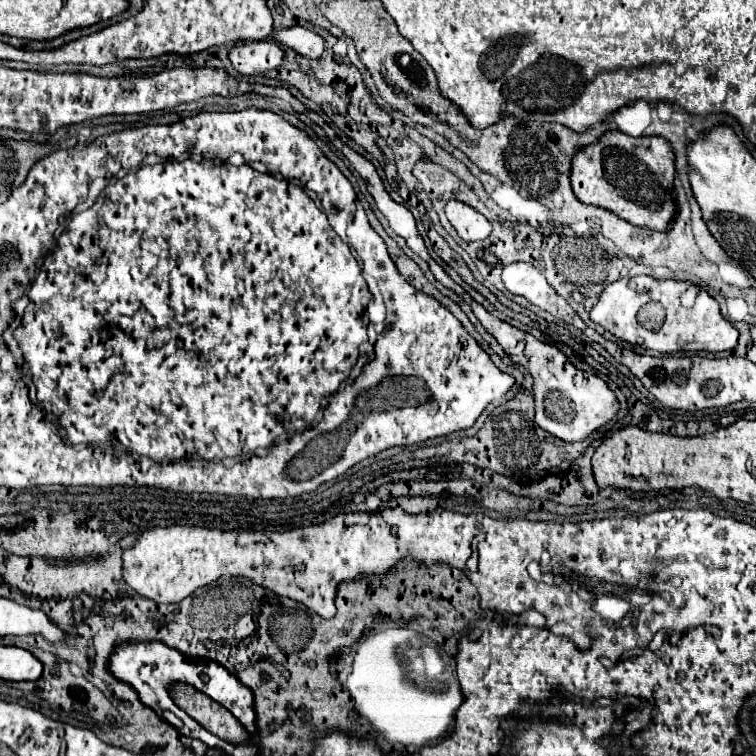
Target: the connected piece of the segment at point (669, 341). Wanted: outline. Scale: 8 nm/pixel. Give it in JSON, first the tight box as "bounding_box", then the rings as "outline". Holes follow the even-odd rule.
{"bounding_box":[589,276,737,354],"outline":[[[635,276],[621,278],[617,282],[605,284],[599,302],[591,308],[589,318],[595,324],[601,324],[615,338],[625,340],[629,344],[639,344],[643,348],[673,354],[673,352],[725,352],[733,350],[737,344],[737,328],[727,322],[715,298],[703,288],[697,296],[693,308],[683,308],[679,304],[681,294],[685,292],[687,282],[679,280],[657,280],[651,276]],[[643,326],[643,328],[641,328]]]}

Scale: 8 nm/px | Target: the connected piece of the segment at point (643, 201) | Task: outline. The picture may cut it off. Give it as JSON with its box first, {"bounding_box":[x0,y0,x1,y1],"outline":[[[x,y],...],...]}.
{"bounding_box":[571,130,677,232],"outline":[[[619,130],[603,134],[597,144],[581,148],[571,164],[571,184],[583,204],[605,208],[633,226],[657,232],[671,230],[677,214],[673,192],[675,154],[671,144],[659,136],[633,138]]]}

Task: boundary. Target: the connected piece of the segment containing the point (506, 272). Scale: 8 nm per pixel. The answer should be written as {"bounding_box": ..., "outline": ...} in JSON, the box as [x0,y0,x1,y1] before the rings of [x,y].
{"bounding_box":[501,262,587,334],"outline":[[[515,262],[515,264],[505,266],[501,274],[503,286],[511,294],[519,294],[527,298],[531,304],[539,306],[541,310],[553,314],[555,318],[567,324],[575,324],[577,328],[581,328],[587,334],[587,326],[577,316],[577,312],[563,298],[559,298],[559,294],[547,284],[545,276],[537,268],[533,268],[533,272],[531,268],[533,264],[527,264],[527,262]]]}

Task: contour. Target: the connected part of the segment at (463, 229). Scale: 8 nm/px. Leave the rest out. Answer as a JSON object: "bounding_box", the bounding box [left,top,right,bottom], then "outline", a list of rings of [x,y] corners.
{"bounding_box":[445,200,491,242],"outline":[[[449,200],[445,204],[445,216],[451,222],[451,226],[455,228],[455,232],[467,242],[483,240],[491,234],[489,220],[459,200]]]}

